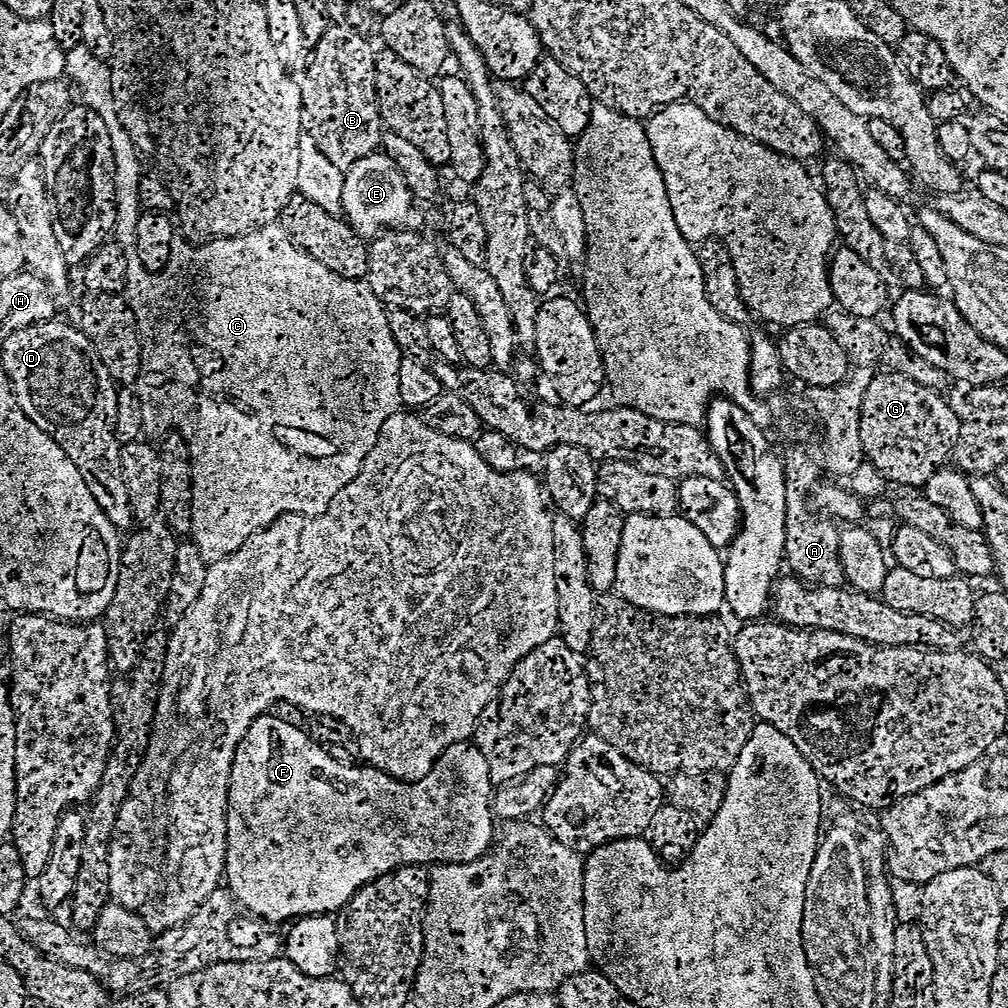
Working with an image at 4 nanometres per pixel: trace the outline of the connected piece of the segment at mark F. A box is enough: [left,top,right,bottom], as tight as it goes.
[226,714,498,926]

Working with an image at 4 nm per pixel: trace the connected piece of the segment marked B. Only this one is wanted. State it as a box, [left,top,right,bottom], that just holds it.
[299,26,382,170]

